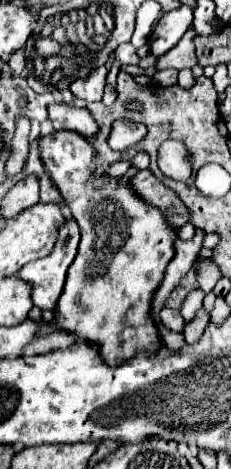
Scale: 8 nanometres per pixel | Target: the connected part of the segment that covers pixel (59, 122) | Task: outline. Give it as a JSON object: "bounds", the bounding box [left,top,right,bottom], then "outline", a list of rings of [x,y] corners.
{"bounds":[48,104,98,138],"outline":[[[50,104],[48,116],[56,130],[74,130],[86,138],[92,138],[98,132],[96,122],[86,108],[76,108],[70,104]]]}

